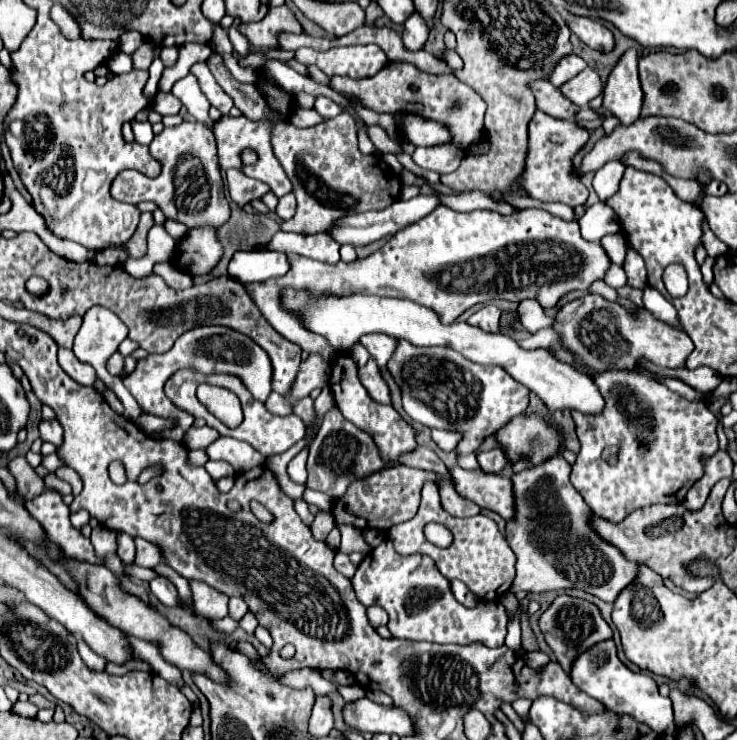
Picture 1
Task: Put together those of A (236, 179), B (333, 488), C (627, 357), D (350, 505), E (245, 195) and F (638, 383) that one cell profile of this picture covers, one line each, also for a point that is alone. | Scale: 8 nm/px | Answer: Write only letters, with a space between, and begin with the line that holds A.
A E
B
C
D
F

